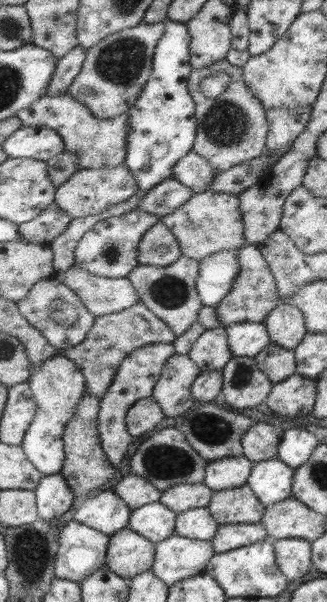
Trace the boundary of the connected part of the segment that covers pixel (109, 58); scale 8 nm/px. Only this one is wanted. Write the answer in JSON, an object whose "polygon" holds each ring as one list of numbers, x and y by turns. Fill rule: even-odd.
{"polygon":[[141,22,105,37,86,53,86,62,71,84,69,93,97,118,113,120,136,104,154,70,154,56,166,30,166,22]]}

